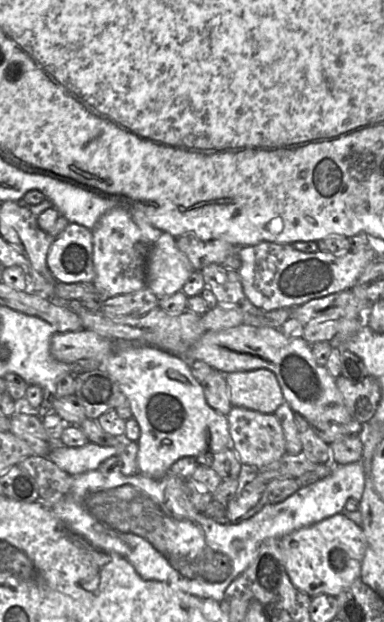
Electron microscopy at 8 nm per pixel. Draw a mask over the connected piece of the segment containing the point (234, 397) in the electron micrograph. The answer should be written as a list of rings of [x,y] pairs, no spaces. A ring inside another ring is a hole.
[[[267,369],[231,372],[224,377],[231,406],[273,414],[285,401],[274,373]]]

